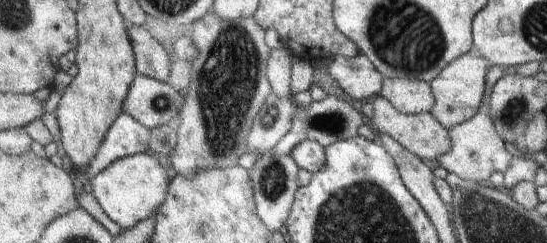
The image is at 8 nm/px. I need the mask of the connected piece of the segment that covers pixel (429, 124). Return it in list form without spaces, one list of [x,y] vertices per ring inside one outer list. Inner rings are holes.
[[[377,96],[373,104],[373,118],[371,119],[372,127],[379,133],[386,133],[394,137],[400,145],[406,147],[420,157],[420,159],[434,160],[446,155],[451,150],[451,139],[448,130],[435,119],[430,112],[419,114],[405,114],[398,111],[395,104],[390,103],[384,96]]]

